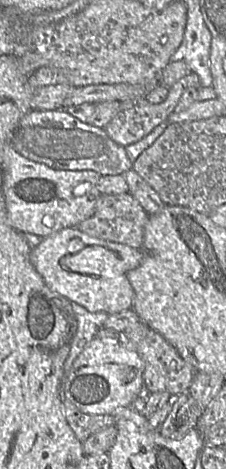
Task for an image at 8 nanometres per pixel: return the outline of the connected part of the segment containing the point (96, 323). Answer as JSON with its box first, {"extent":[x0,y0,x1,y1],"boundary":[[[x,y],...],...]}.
{"extent":[64,303,109,375],"boundary":[[[72,303],[72,309],[76,318],[77,328],[71,342],[69,354],[64,363],[64,374],[66,375],[75,359],[84,350],[86,345],[96,338],[97,332],[104,326],[109,317],[106,312],[90,312],[83,306]]]}

